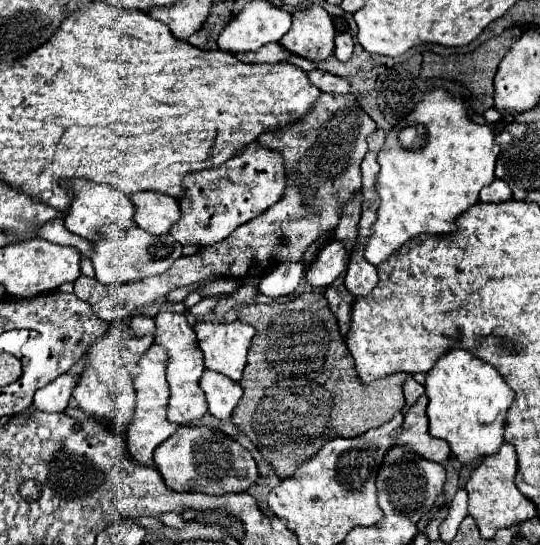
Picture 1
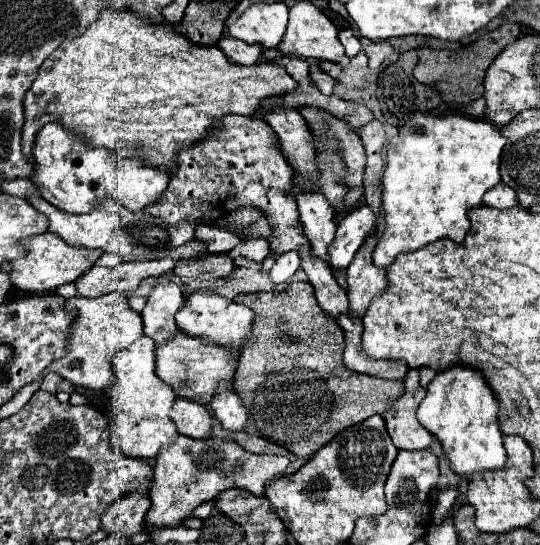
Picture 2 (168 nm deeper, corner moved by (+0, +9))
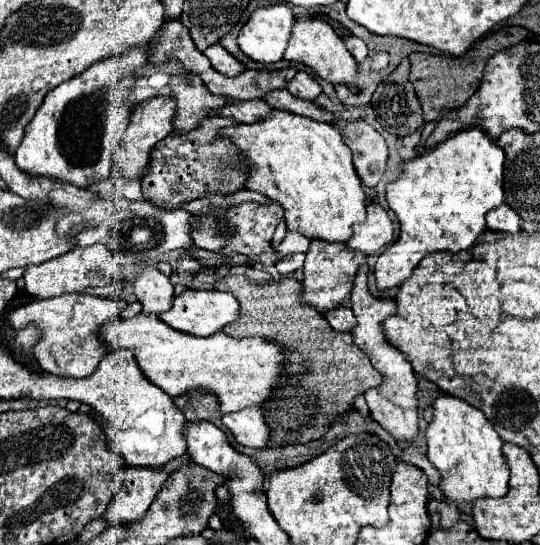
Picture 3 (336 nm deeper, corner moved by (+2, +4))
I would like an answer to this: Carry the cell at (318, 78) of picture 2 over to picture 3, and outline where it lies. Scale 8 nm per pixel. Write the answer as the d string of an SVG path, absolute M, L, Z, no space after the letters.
M304 71L296 73L296 77L288 83L286 87L292 95L296 95L298 99L308 99L308 101L314 101L320 93L322 93L322 87Z

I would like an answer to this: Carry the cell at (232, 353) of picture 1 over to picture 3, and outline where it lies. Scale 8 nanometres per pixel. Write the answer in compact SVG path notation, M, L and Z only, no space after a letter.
M186 289L178 297L174 297L172 309L166 311L164 315L160 315L160 319L164 323L168 323L172 329L178 329L178 331L202 337L202 335L214 335L214 333L222 331L222 327L232 323L234 319L238 319L238 315L240 315L238 303L236 303L236 299L230 293Z

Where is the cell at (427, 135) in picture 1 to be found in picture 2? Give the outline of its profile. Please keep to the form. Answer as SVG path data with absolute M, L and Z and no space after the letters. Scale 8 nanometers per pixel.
M414 114L410 122L398 128L398 134L392 136L386 150L386 170L384 170L384 232L372 252L372 260L378 268L388 268L394 258L402 252L418 250L438 238L452 238L462 242L470 228L468 210L482 204L486 190L494 188L500 182L500 154L506 144L506 138L498 128L484 118L466 118L460 114Z

